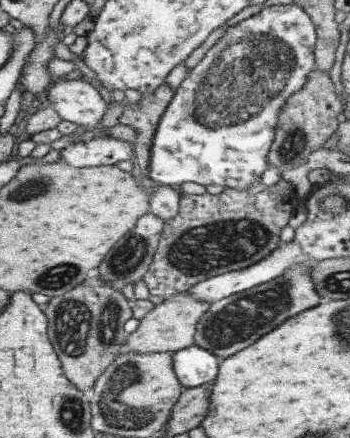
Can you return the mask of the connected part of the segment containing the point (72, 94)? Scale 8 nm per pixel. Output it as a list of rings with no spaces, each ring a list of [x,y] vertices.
[[[57,79],[46,92],[52,110],[60,120],[74,123],[80,130],[100,125],[108,108],[100,93],[82,79]]]

